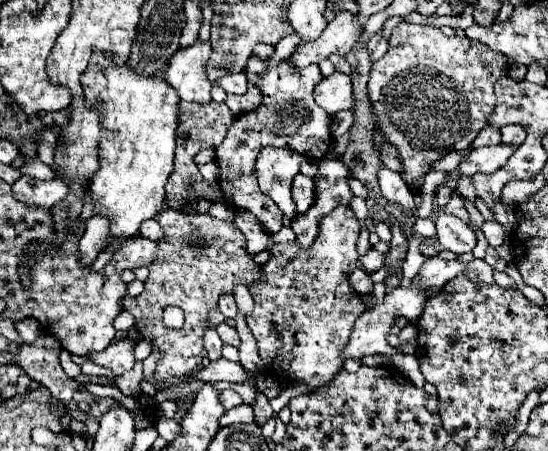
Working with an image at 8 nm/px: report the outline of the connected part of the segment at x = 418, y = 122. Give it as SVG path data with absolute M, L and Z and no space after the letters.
M401 22L393 28L389 38L387 54L377 60L371 68L369 80L369 100L377 116L377 126L381 134L397 148L401 162L405 166L403 180L411 180L417 186L423 184L429 164L439 160L451 150L467 150L479 130L487 126L487 118L493 112L495 92L493 86L499 78L507 76L507 58L499 52L493 52L481 42L469 40L467 36L445 36L435 26L407 24Z

